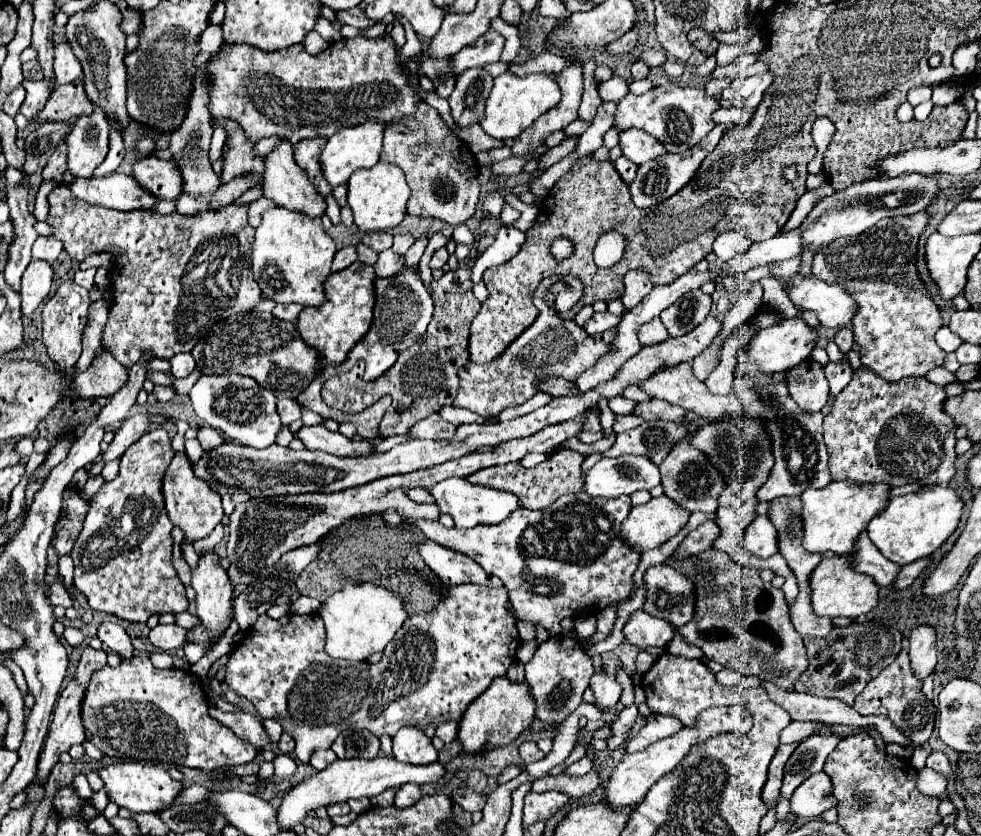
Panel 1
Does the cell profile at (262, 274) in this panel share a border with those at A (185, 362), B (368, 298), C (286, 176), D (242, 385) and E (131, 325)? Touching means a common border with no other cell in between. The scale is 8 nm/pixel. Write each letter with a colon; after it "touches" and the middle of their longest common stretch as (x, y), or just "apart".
A: apart
B: touches (324, 293)
C: touches (298, 212)
D: apart
E: touches (250, 266)

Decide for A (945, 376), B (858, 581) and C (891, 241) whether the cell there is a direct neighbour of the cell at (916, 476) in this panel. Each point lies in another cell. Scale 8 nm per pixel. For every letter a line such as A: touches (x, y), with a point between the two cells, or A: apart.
A: touches (933, 382)
B: apart
C: touches (890, 380)

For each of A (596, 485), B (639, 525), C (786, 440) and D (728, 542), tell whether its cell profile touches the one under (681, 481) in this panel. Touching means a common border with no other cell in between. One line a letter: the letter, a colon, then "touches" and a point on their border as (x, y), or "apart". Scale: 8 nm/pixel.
A: touches (660, 474)
B: touches (677, 503)
C: apart
D: touches (714, 465)

